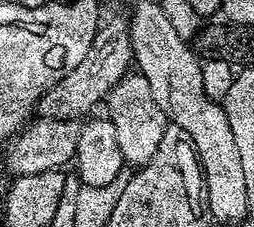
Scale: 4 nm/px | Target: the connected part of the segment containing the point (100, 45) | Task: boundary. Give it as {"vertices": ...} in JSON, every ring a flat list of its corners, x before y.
{"vertices":[[124,16,113,17,110,21,102,20,97,26,97,34,87,55,83,55,83,60,75,66,75,71,67,71,67,75,63,75,63,79,59,79,55,87,51,87,42,95,36,103,36,112,42,118,50,117,61,120,84,118,96,110,93,108,100,101,102,104,108,98,111,87,119,81,121,76,130,72,133,64,133,48,128,20]]}

